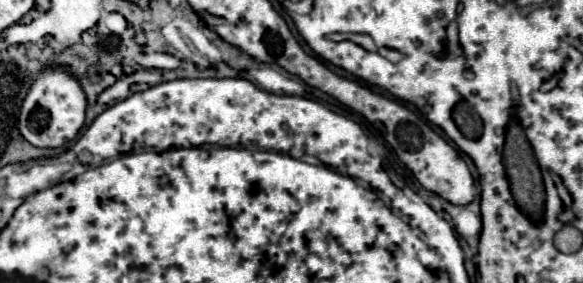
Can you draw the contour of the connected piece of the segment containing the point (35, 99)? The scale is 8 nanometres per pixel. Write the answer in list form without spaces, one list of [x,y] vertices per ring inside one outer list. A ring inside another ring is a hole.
[[[44,69],[20,107],[20,133],[34,147],[60,147],[72,141],[84,125],[86,97],[80,83],[66,69]]]

